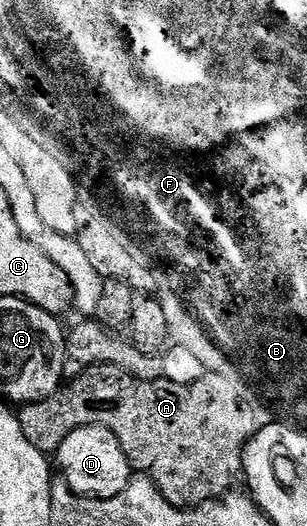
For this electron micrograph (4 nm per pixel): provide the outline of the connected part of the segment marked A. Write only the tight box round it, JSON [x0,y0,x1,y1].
[16,367,259,509]

